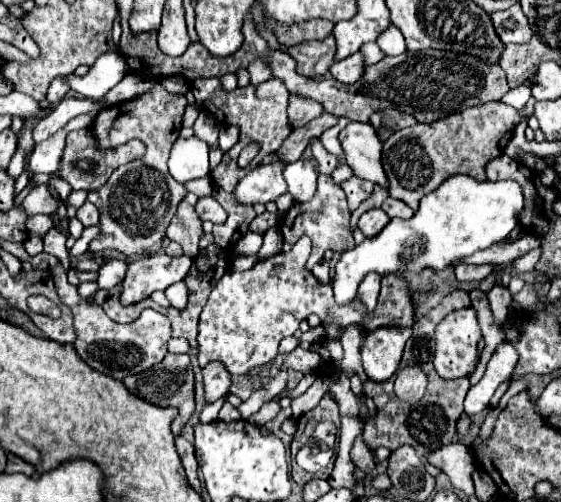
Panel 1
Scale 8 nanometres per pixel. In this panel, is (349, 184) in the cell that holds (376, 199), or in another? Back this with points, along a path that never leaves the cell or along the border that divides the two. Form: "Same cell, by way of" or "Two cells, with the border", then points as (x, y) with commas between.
Two cells, with the border (351, 212), (356, 211), (360, 204), (371, 196), (375, 184)

